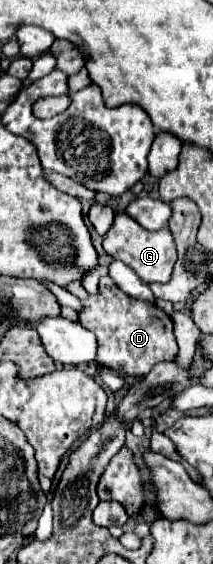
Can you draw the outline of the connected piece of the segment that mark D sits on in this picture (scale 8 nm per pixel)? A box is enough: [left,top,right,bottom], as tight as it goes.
[66,275,178,377]

